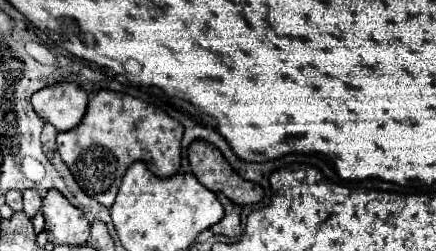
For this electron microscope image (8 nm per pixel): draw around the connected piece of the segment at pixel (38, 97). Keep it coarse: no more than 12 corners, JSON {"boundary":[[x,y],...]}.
{"boundary":[[57,83],[33,93],[43,121],[67,131],[83,119],[87,91]]}

